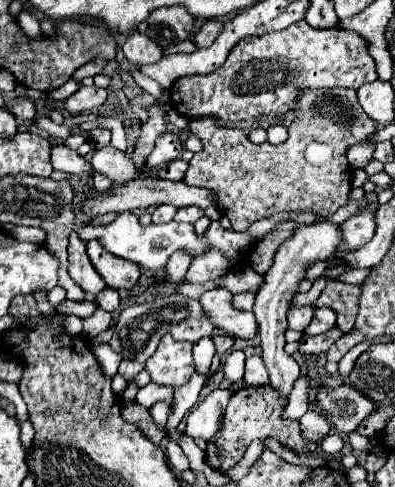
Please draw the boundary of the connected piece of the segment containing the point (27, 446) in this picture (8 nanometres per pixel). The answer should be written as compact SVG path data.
M20 422L20 426L22 426L20 442L22 442L24 450L26 450L26 452L30 452L30 450L32 450L32 440L34 440L34 428L32 428L32 424L30 424L30 422Z

